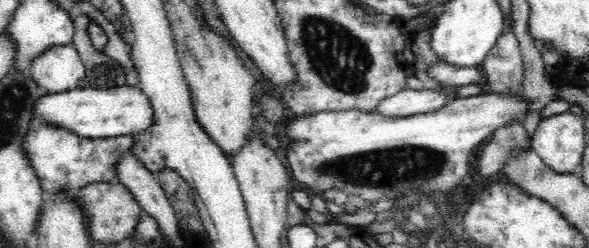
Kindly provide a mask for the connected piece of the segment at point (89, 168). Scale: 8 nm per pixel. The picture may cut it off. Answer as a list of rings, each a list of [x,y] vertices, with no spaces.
[[[47,120],[33,121],[24,139],[25,153],[31,159],[32,168],[40,179],[43,191],[54,191],[63,187],[81,189],[89,183],[97,183],[98,180],[119,183],[114,167],[121,159],[121,154],[130,151],[133,145],[135,142],[131,135],[111,138],[77,136],[69,128]]]

